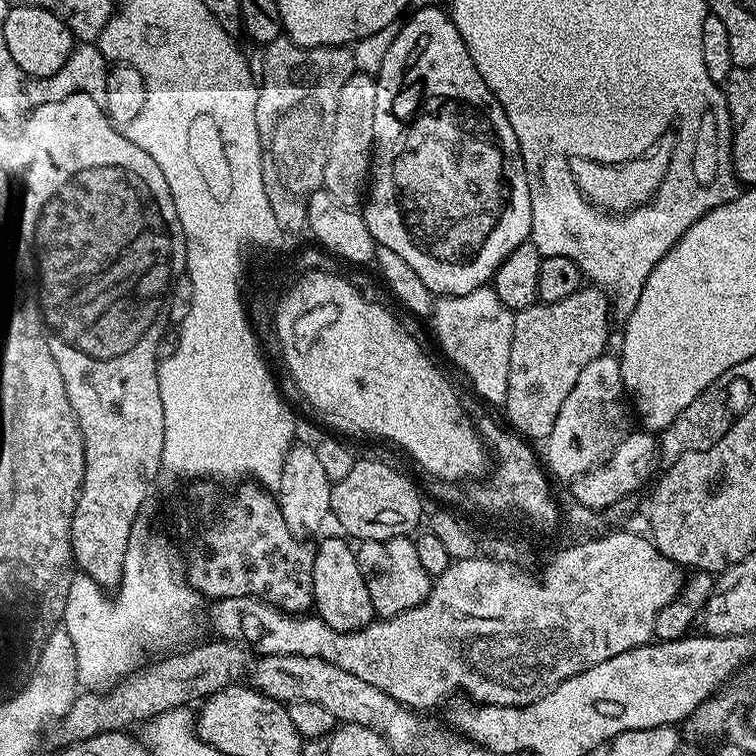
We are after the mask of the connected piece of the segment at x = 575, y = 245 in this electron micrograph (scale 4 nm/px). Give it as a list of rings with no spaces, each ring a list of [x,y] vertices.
[[[670,162],[658,190],[652,195],[651,202],[639,204],[637,208],[623,214],[608,215],[597,208],[592,201],[584,197],[584,193],[576,185],[576,179],[571,174],[542,172],[529,175],[528,189],[530,190],[530,218],[532,219],[530,242],[532,245],[539,250],[541,257],[565,256],[574,261],[595,287],[604,289],[610,297],[611,311],[615,315],[617,312],[620,318],[627,318],[632,313],[650,270],[654,270],[654,266],[670,250],[670,246],[678,243],[682,234],[686,234],[686,230],[690,226],[694,226],[694,222],[698,222],[698,218],[704,216],[696,214],[692,210],[694,208],[700,210],[704,204],[714,206],[714,202],[716,202],[712,198],[696,196],[700,192],[700,186],[698,186],[694,174],[690,172],[690,164],[680,166],[678,162],[676,164]]]

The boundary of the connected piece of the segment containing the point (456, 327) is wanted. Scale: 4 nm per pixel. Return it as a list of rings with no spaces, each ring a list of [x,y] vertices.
[[[488,286],[475,288],[461,296],[441,295],[433,303],[430,313],[432,332],[441,350],[468,375],[473,390],[496,406],[503,406],[506,402],[513,319],[513,309],[505,306]]]

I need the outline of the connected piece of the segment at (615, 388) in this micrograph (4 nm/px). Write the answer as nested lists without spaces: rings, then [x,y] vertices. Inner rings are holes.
[[[611,354],[594,358],[590,366],[578,374],[574,390],[570,390],[566,402],[562,402],[562,410],[558,410],[558,418],[554,418],[554,430],[550,430],[543,445],[544,454],[542,452],[547,471],[560,480],[571,482],[596,465],[603,464],[626,435],[624,400],[626,404],[626,389],[624,379],[620,377],[619,359]]]

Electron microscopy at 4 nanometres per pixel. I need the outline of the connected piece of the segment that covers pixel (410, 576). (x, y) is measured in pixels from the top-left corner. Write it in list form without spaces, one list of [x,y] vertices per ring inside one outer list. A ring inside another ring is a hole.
[[[395,536],[393,540],[366,540],[355,549],[355,553],[370,594],[372,611],[377,617],[397,616],[418,606],[428,597],[433,577],[422,570],[415,543],[408,536]]]

